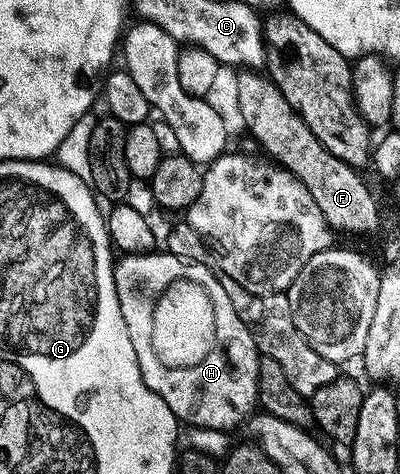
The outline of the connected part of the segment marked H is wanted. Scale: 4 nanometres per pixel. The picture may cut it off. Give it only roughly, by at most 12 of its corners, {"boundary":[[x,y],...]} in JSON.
{"boundary":[[165,250],[114,281],[146,385],[221,432],[260,353],[215,269]]}

